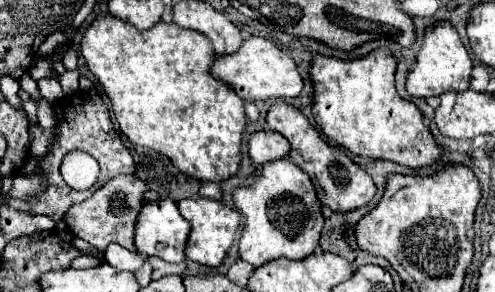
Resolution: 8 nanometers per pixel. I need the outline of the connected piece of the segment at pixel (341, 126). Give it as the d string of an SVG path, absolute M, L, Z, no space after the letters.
M376 48L370 54L356 60L340 60L334 56L320 56L320 54L314 56L310 68L310 78L314 86L314 96L312 96L314 120L332 142L344 146L352 154L392 160L408 168L430 166L434 160L440 158L442 150L436 148L422 112L412 102L398 96L394 88L394 72L396 72L396 60L388 48Z

